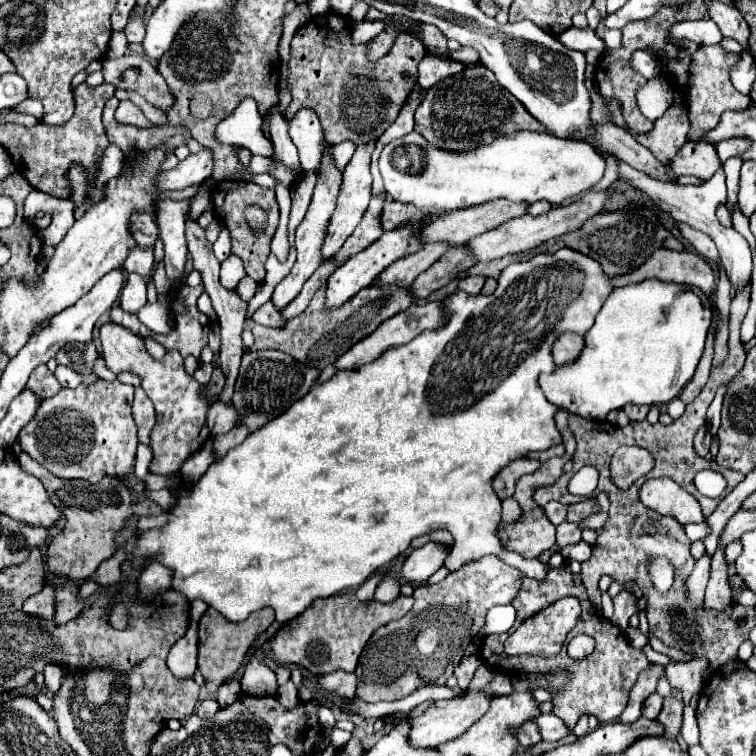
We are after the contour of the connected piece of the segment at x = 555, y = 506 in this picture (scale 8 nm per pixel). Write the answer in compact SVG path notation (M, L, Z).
M550 501L550 503L546 503L542 509L544 509L546 517L550 519L550 523L558 527L558 525L564 523L564 519L566 519L566 509L568 509L568 505L560 505L560 503L556 503L556 501Z

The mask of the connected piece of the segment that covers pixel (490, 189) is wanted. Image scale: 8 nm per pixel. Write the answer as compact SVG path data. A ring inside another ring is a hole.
M412 131L402 139L390 141L380 153L380 175L386 193L394 201L416 205L434 217L490 203L494 199L528 205L546 199L558 205L596 185L602 179L604 167L604 157L592 145L576 143L574 139L552 139L552 135L538 131L512 131L510 135L498 135L488 145L466 151L440 149L430 145L420 133ZM400 149L418 149L418 173L398 167L396 161Z

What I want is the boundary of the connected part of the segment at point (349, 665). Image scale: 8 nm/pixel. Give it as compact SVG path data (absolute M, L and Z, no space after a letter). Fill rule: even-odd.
M340 593L332 595L328 599L316 601L304 615L284 623L276 635L268 641L266 657L272 659L278 665L300 665L308 669L314 675L324 675L332 671L354 671L358 665L358 657L372 637L372 633L394 621L404 617L414 599L400 595L390 603L378 603L378 601L358 601L354 593ZM332 611L332 613L330 613Z

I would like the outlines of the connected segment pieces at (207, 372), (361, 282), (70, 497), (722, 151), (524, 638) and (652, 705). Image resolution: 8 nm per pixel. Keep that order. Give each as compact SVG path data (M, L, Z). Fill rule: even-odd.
M200 363L193 377L202 385L207 384L212 376L213 367L211 363Z
M414 223L412 227L400 227L396 231L388 231L384 233L378 241L374 241L370 247L366 247L364 251L352 255L352 259L348 259L348 263L344 263L334 275L332 279L328 279L328 287L326 287L326 309L334 309L340 307L342 303L346 303L348 299L352 299L356 295L356 291L368 287L388 265L392 265L396 259L406 257L408 253L414 253L420 249L420 239L416 239L416 231L422 227L424 223Z
M20 453L18 463L26 473L30 473L42 481L52 503L62 511L62 515L66 519L62 533L56 535L48 545L46 565L50 571L64 573L74 581L74 583L66 583L64 587L56 587L58 605L56 605L54 619L56 619L56 623L68 623L84 607L84 603L76 599L80 583L86 577L90 577L102 561L110 559L116 553L114 537L124 527L124 521L132 515L130 489L124 485L124 481L126 481L124 477L112 477L112 475L104 477L100 483L86 483L84 479L60 479L60 477L52 475L50 471L44 471L44 467L40 467L34 459L28 459L28 455L24 455L24 453Z
M732 137L715 145L721 164L730 157L740 156L750 146L751 140L746 137Z
M562 597L556 603L552 603L550 607L542 609L540 613L536 613L534 617L526 619L504 643L504 651L506 655L540 655L540 657L554 657L560 653L562 643L566 639L566 635L570 633L570 629L578 623L580 619L580 603L576 601L576 597Z
M654 693L654 695L650 695L650 697L644 701L642 713L644 713L644 717L648 717L648 719L656 719L658 713L660 713L660 709L662 709L662 697L660 697L658 693Z

